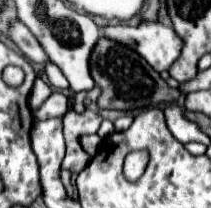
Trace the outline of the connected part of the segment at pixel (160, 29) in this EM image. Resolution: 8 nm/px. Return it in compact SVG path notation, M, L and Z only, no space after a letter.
M142 20L136 26L128 26L128 24L104 26L102 36L132 48L152 68L156 68L156 72L168 70L182 52L182 40L176 36L174 28L158 20L156 22Z

